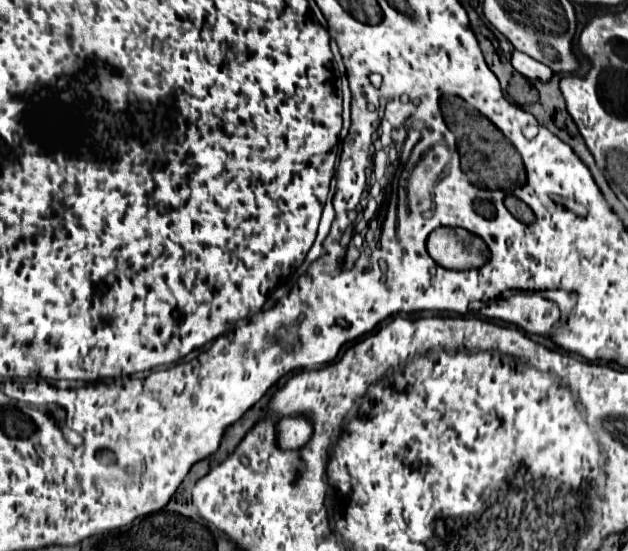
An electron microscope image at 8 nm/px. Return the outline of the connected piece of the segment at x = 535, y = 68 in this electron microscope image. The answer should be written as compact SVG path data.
M514 51L514 55L512 55L512 65L514 65L514 69L516 69L518 73L522 73L524 77L528 77L528 79L532 79L532 81L548 83L548 81L552 79L552 75L554 75L550 67L538 63L536 59L532 59L532 57L528 57L528 55L520 53L520 51Z

